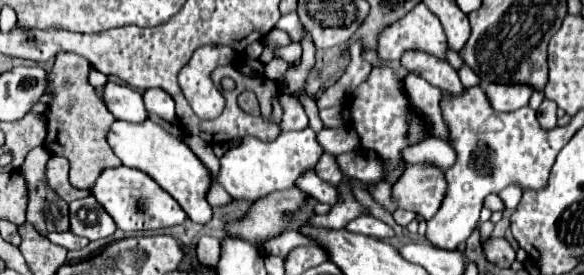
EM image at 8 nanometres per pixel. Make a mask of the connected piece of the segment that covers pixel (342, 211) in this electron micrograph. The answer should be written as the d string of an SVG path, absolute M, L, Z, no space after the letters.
M343 182L343 184L341 184L341 200L331 208L329 214L309 218L309 226L341 230L341 228L345 228L347 222L351 222L353 218L357 218L357 216L361 216L361 214L367 214L367 210L355 202L355 198L353 198L353 194L351 194L349 182Z

